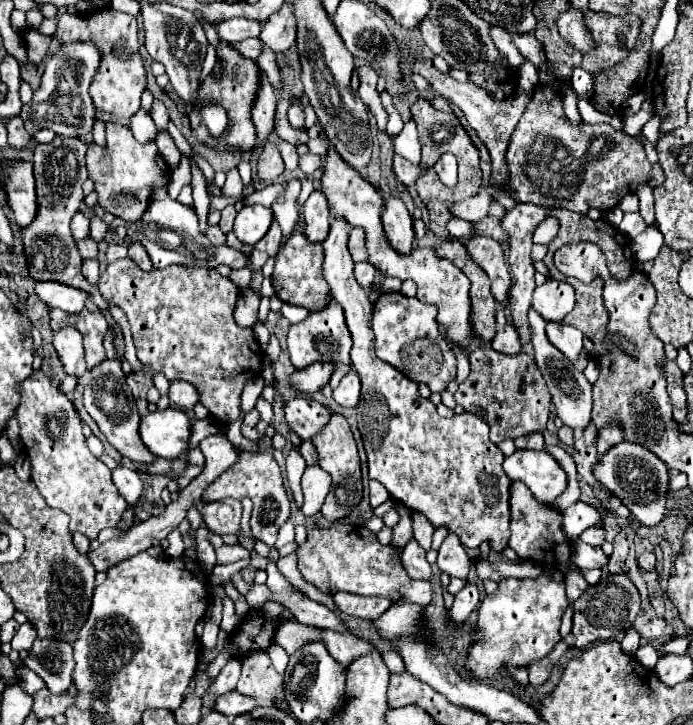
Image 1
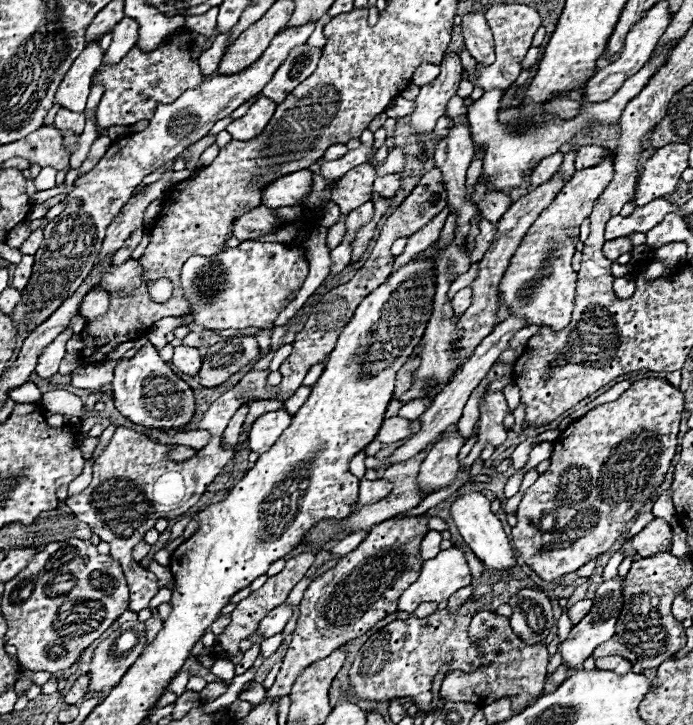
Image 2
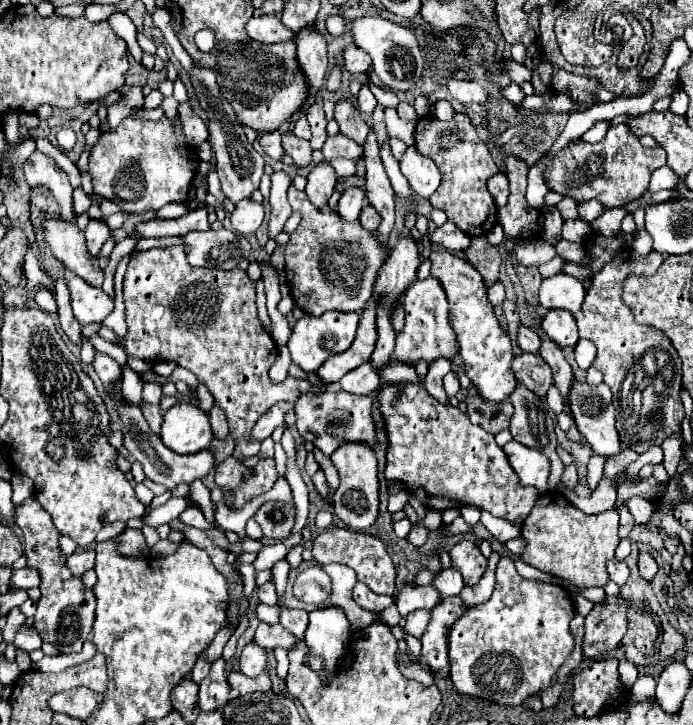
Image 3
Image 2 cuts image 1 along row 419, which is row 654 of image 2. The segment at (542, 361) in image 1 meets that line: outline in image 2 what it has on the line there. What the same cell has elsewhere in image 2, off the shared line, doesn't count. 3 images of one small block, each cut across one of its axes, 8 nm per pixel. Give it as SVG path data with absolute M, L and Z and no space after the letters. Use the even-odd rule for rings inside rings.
M622 576L602 582L600 588L596 590L596 598L594 598L594 604L592 604L592 610L588 612L588 616L584 616L584 620L580 620L580 624L572 626L568 638L560 644L558 650L560 650L562 662L570 674L576 672L576 668L584 664L584 660L594 652L596 646L600 646L602 642L606 642L614 636L614 624L616 624L616 618L618 618L620 606L622 606L622 586L624 586L622 582L624 582Z

